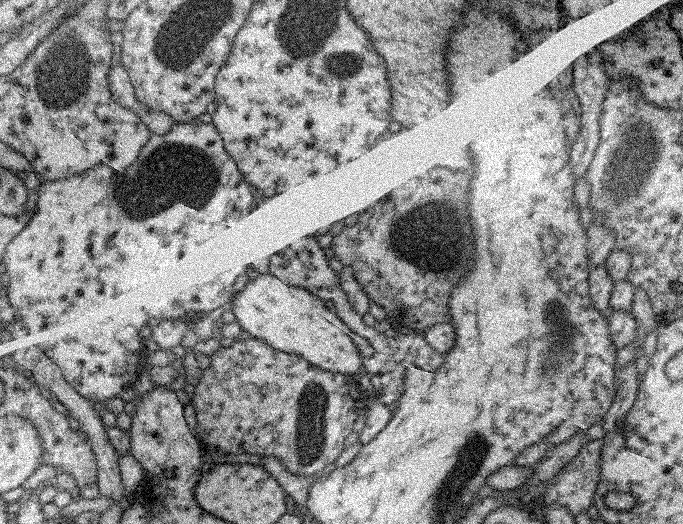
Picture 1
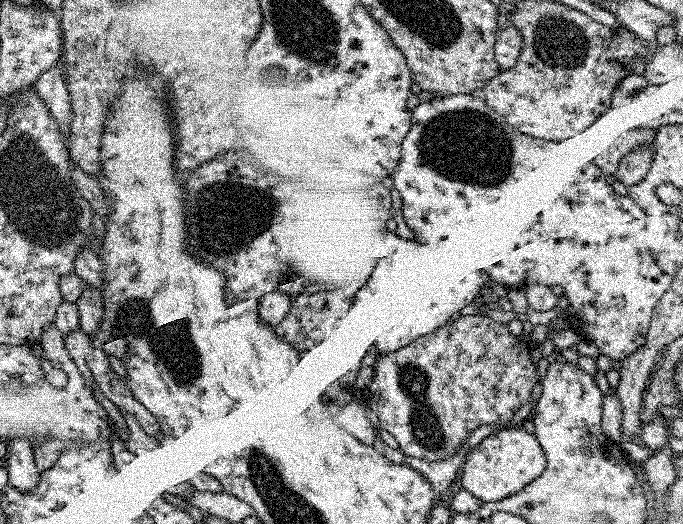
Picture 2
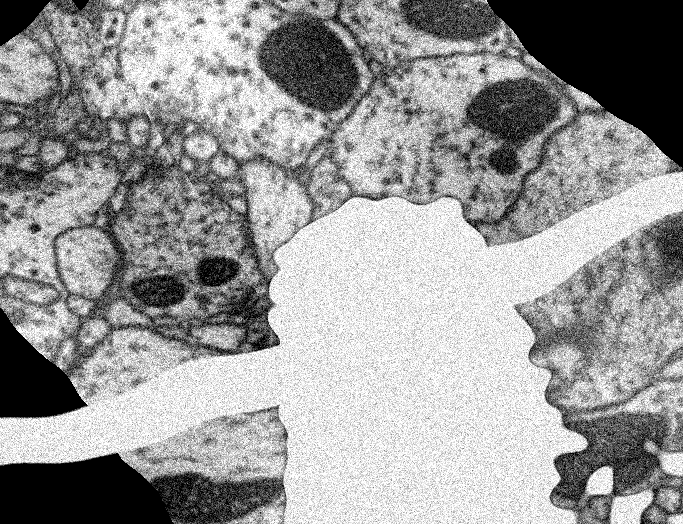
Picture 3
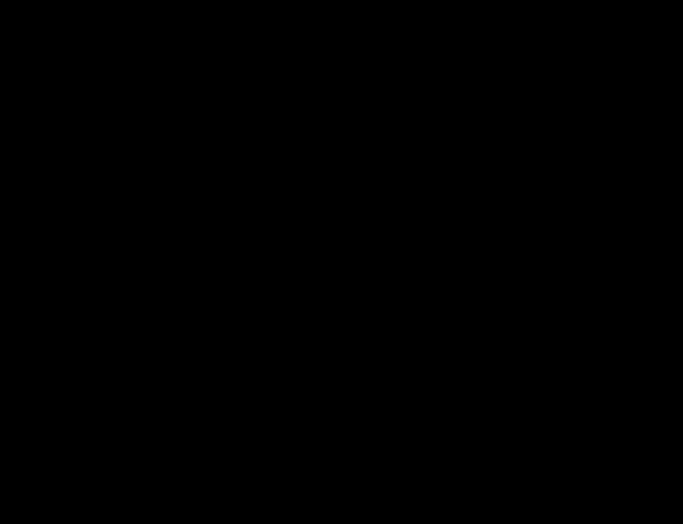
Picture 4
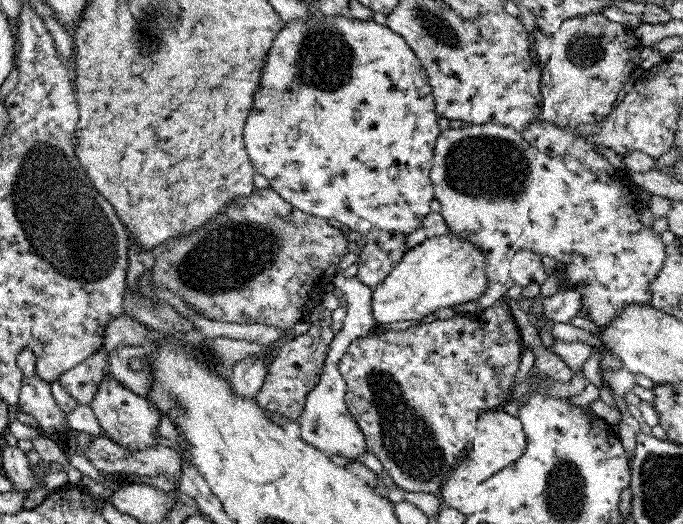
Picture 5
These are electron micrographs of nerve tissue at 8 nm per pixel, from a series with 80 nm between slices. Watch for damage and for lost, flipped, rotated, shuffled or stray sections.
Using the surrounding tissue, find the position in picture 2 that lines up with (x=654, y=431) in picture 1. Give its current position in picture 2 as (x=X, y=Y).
(x=88, y=434)

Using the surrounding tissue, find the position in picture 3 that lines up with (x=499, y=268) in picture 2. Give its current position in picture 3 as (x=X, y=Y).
(x=251, y=155)

